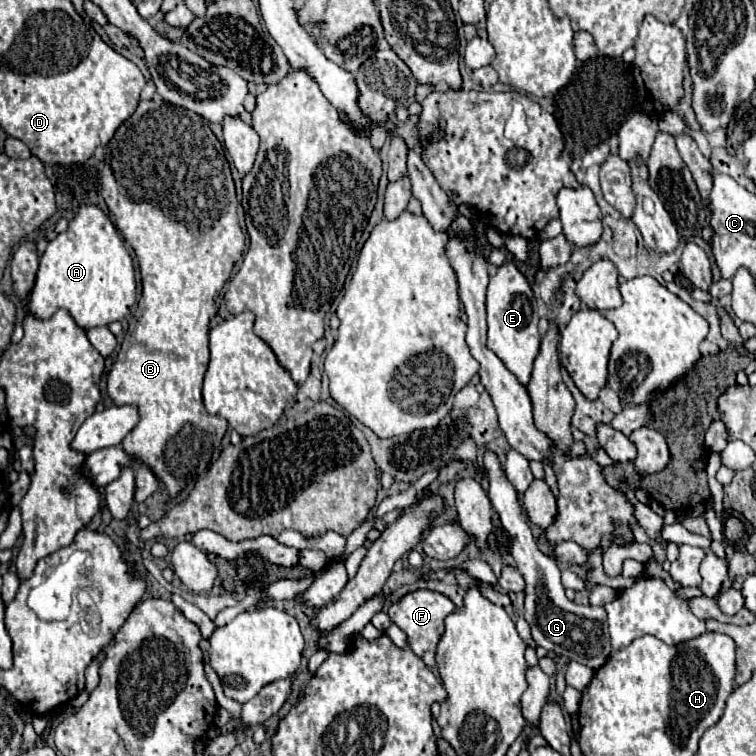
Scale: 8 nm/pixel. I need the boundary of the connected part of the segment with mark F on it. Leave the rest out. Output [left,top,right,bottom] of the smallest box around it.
[387,590,455,668]

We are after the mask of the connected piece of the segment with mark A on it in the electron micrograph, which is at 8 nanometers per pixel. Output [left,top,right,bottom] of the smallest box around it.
[29,206,133,330]

